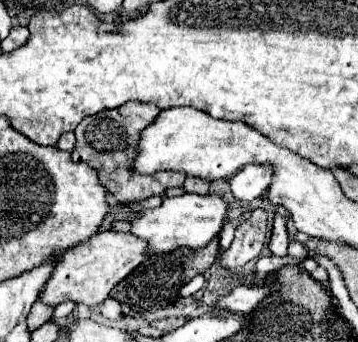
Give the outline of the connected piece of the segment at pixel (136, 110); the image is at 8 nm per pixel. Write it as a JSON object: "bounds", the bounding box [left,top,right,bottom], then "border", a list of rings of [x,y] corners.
{"bounds":[72,103,186,205],"border":[[[126,103],[118,109],[106,109],[98,115],[86,117],[76,127],[76,147],[72,151],[74,161],[84,161],[94,167],[102,179],[102,185],[114,195],[114,199],[122,205],[140,203],[152,195],[162,195],[168,187],[184,185],[186,175],[178,171],[158,171],[158,175],[134,175],[130,171],[130,163],[134,163],[134,155],[138,155],[138,135],[154,123],[160,109],[150,103]]]}

